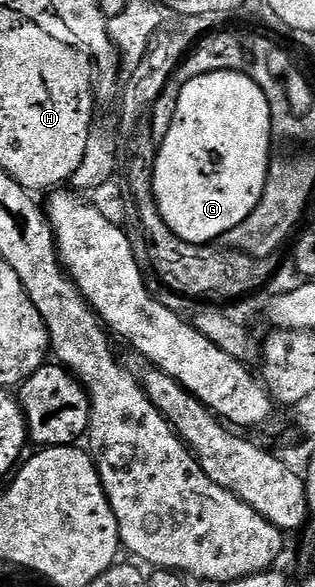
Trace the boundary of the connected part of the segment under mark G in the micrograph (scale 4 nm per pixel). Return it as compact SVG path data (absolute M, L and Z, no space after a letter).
M221 71L220 73L197 75L194 80L188 81L182 88L181 102L176 107L176 113L172 119L168 135L164 137L162 143L158 144L154 173L155 199L168 228L172 229L177 237L186 242L210 245L215 242L213 239L221 240L232 229L236 229L236 225L240 225L240 221L244 221L248 217L248 213L252 213L252 209L256 209L256 205L264 193L264 185L270 172L270 160L272 158L272 150L270 151L270 139L272 140L270 108L272 103L264 90L263 84L259 80L258 84L256 80L249 79L248 76L249 74L241 71Z

